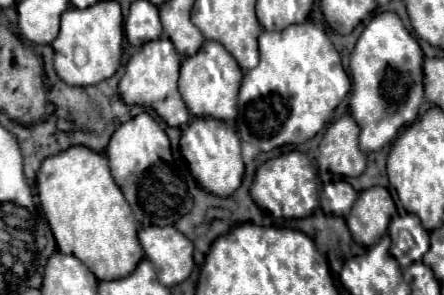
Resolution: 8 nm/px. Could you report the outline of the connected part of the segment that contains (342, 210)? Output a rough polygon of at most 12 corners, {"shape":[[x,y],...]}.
{"shape":[[345,179],[324,185],[319,207],[345,217],[357,191]]}

